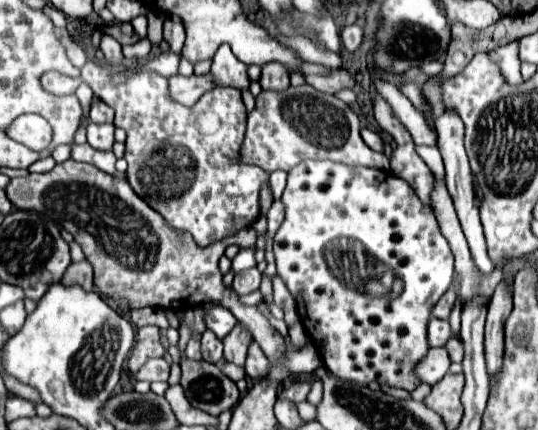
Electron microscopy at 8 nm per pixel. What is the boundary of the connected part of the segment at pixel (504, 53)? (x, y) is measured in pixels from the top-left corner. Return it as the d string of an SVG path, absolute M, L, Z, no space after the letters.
M512 41L510 45L488 51L488 57L490 57L490 61L494 61L498 65L502 75L506 77L506 83L510 83L510 85L522 83L520 59L518 59L518 41Z

